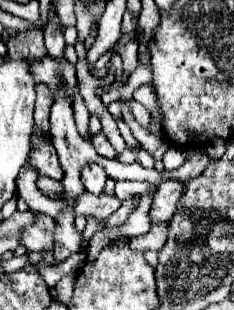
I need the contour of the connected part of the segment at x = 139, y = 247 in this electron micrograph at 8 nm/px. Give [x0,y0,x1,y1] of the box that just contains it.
[129,225,167,252]

